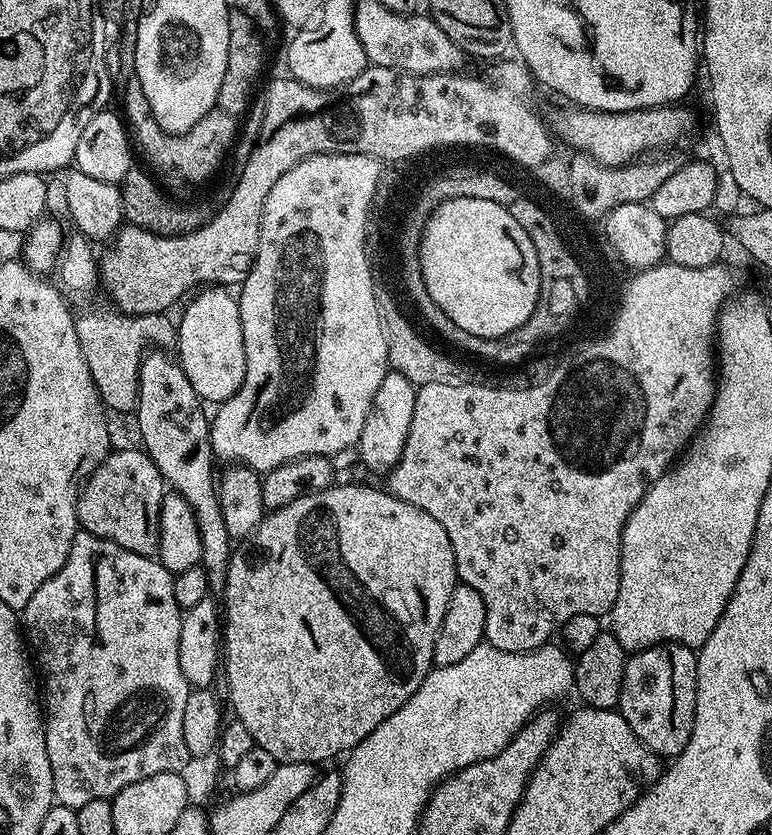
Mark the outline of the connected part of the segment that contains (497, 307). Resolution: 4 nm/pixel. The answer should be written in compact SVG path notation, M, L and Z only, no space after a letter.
M456 197L442 201L433 210L432 219L426 222L420 242L418 256L424 261L420 260L418 265L426 290L431 293L438 309L460 326L464 334L498 339L518 330L534 314L540 294L538 254L534 254L530 234L514 222L507 207L498 202L484 203L477 198Z

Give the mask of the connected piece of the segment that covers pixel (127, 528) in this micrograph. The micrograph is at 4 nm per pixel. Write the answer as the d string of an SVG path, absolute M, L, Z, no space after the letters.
M136 448L109 451L107 458L87 473L88 481L83 481L76 497L76 522L83 531L98 538L155 557L160 547L160 507L166 485L148 453Z

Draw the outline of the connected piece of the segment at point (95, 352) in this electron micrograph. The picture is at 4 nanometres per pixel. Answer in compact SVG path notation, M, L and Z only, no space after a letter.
M115 307L92 308L75 317L78 346L82 346L82 358L90 366L92 381L100 402L105 409L131 413L136 406L140 361L153 346L168 350L175 345L176 328L167 315L155 312L149 316L125 316Z

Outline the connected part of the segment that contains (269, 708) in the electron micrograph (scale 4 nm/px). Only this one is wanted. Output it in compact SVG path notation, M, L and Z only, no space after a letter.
M333 483L331 488L317 492L307 492L294 502L281 508L273 508L265 515L264 521L239 541L228 559L228 573L222 593L222 612L226 619L222 624L222 672L228 675L228 696L232 699L235 719L244 723L250 730L252 743L257 748L274 754L282 764L290 762L321 762L331 756L347 754L368 737L374 729L394 710L398 710L422 686L422 682L432 671L436 639L450 602L450 594L458 583L454 550L446 530L418 506L402 502L397 496L383 487L371 488L368 484Z

